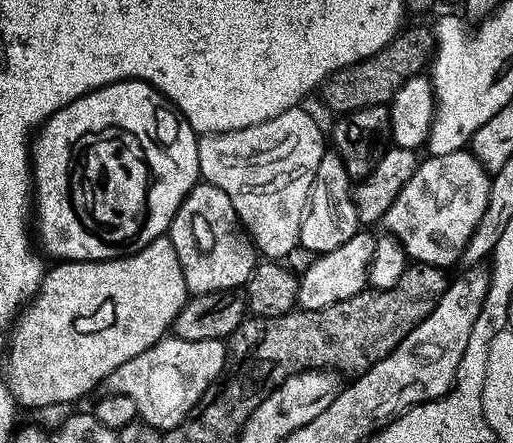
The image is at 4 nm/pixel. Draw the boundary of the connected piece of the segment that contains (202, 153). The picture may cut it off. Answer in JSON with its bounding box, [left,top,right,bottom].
[198,107,325,261]

